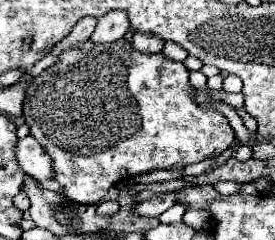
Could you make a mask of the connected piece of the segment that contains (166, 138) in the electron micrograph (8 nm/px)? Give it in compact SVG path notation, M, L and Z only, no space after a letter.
M127 38L111 42L111 44L95 44L91 40L85 40L81 46L75 48L67 48L59 54L57 62L43 70L39 76L33 78L33 82L27 86L25 92L25 100L23 100L23 118L31 128L31 136L35 140L39 140L43 144L43 148L47 150L47 154L53 158L53 166L55 166L55 180L63 186L65 196L69 196L75 202L81 204L99 204L103 200L103 196L109 192L111 186L131 180L133 176L139 174L147 174L151 170L171 170L175 166L189 166L189 164L197 164L207 160L209 156L219 156L221 152L225 152L227 148L233 146L235 142L235 134L233 128L229 126L227 118L217 112L217 110L209 110L209 108L201 108L197 106L195 100L195 90L191 88L191 84L187 82L189 78L189 70L183 66L183 62L175 62L169 60L167 56L159 54L145 54L145 52L137 52L131 42Z

